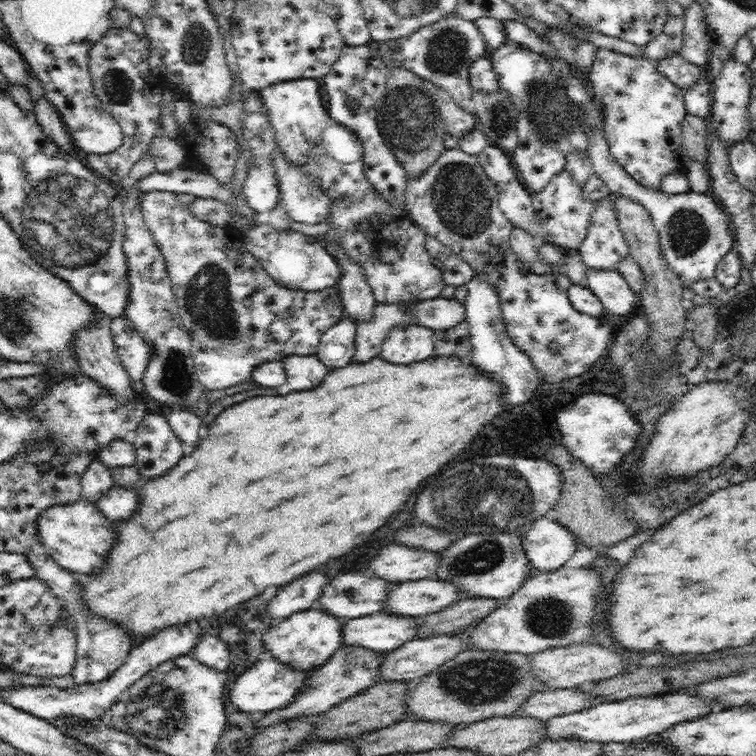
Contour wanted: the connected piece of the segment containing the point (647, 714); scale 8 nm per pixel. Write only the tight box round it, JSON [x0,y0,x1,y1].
[543,694,725,743]

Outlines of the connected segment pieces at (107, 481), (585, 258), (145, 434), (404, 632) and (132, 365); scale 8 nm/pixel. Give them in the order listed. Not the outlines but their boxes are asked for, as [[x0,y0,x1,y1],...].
[[81,455,115,504],[577,198,629,270],[134,414,182,480],[343,610,417,654],[111,316,149,382]]

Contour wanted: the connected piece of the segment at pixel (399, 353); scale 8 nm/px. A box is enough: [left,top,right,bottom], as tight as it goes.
[382,324,434,364]

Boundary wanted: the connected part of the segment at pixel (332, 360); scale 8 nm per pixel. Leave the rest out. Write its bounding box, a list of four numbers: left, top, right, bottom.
[317,315,356,366]

